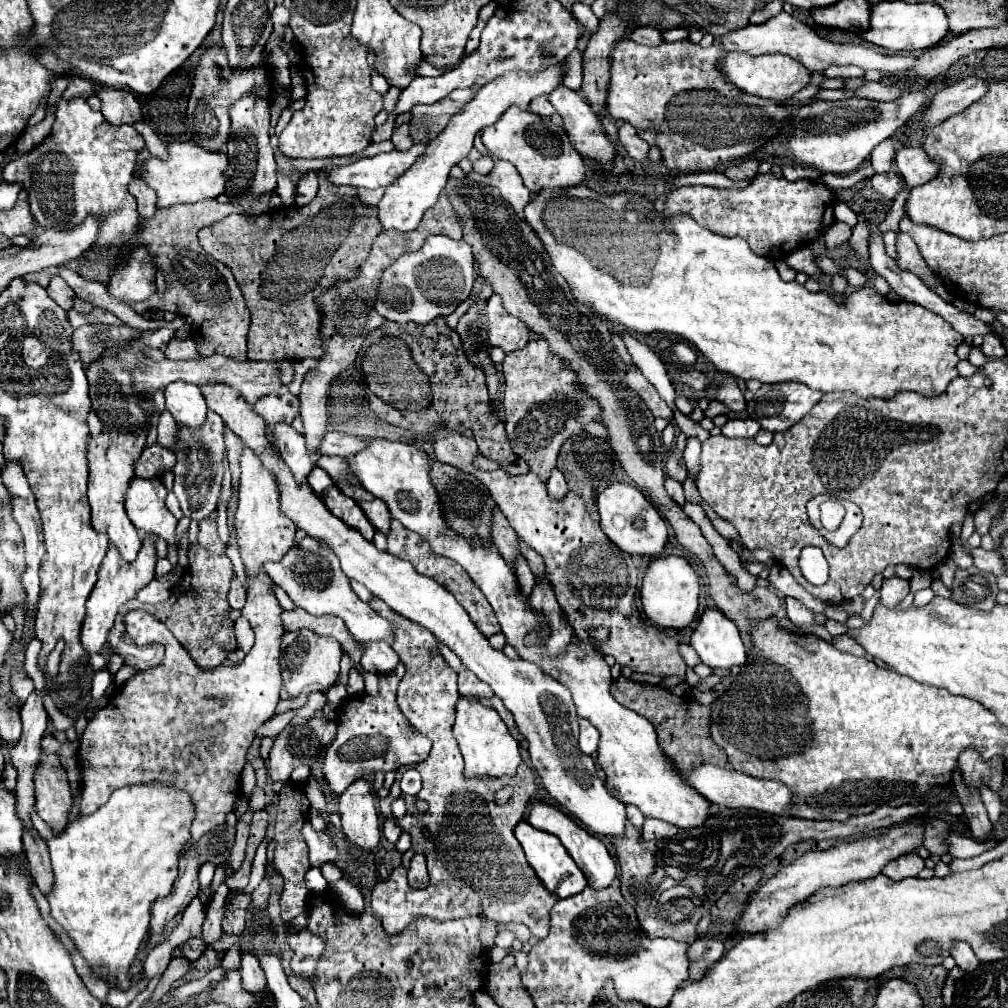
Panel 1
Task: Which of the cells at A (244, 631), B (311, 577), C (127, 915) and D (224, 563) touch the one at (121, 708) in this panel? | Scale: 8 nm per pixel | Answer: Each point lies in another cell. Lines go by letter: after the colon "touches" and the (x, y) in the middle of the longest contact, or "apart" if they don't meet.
A: touches (252, 630)
B: touches (275, 561)
C: touches (148, 782)
D: touches (196, 663)

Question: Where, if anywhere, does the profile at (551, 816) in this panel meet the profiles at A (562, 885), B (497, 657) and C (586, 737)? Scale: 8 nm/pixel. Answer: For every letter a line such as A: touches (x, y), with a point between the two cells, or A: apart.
A: touches (562, 846)
B: touches (568, 813)
C: apart

